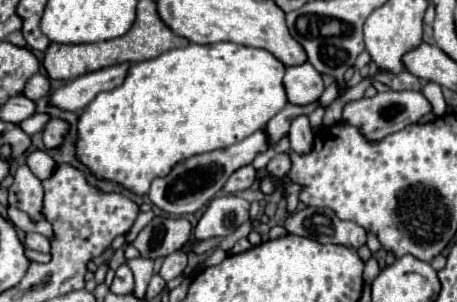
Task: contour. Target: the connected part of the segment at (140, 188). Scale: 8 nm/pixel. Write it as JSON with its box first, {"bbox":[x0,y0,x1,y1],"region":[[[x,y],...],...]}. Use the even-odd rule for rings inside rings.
{"bbox":[77,42,287,196],"region":[[[233,42],[203,46],[189,44],[185,48],[167,50],[153,60],[133,64],[119,88],[101,92],[83,110],[77,124],[77,156],[99,178],[115,180],[131,192],[143,196],[149,192],[151,180],[169,174],[177,162],[201,152],[227,148],[263,128],[287,104],[283,74],[285,64],[271,52]]]}

